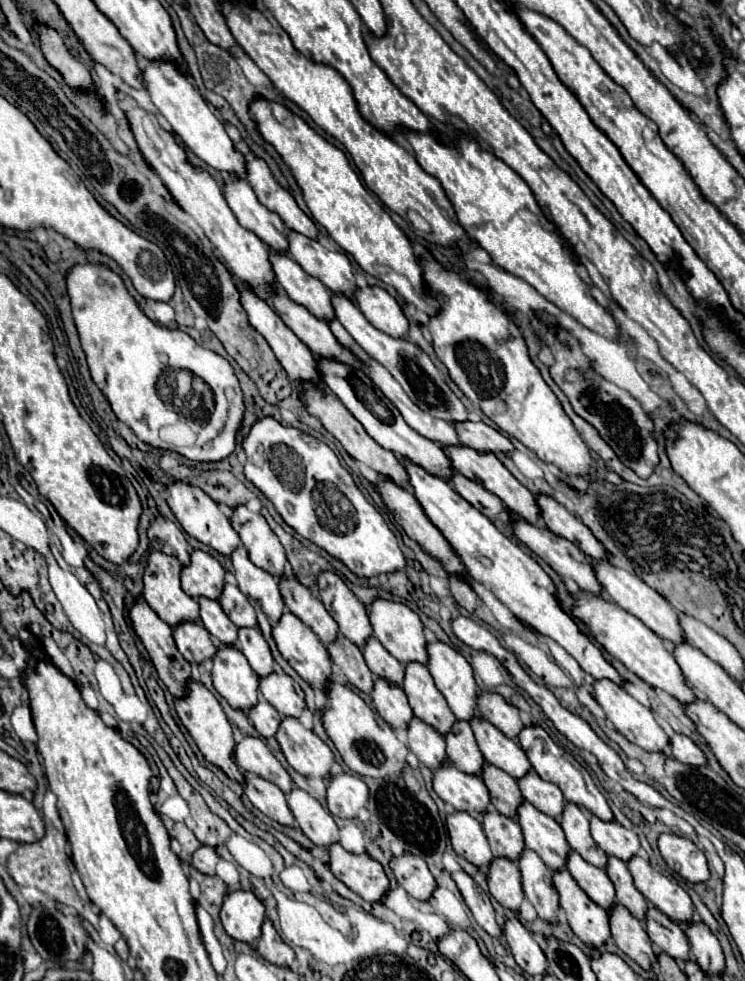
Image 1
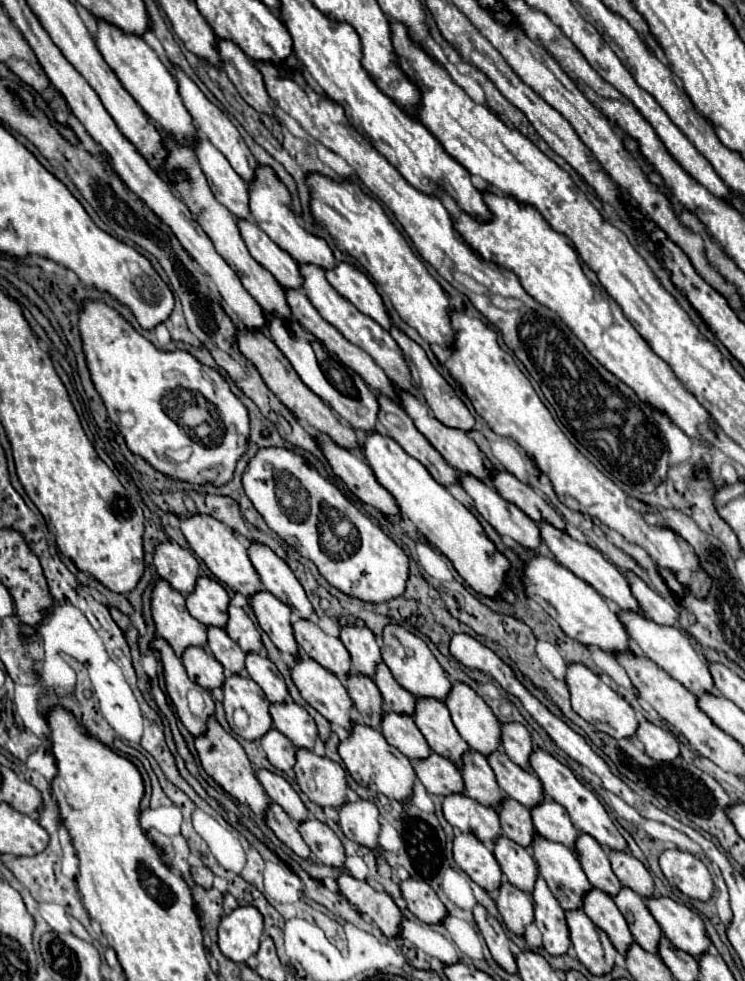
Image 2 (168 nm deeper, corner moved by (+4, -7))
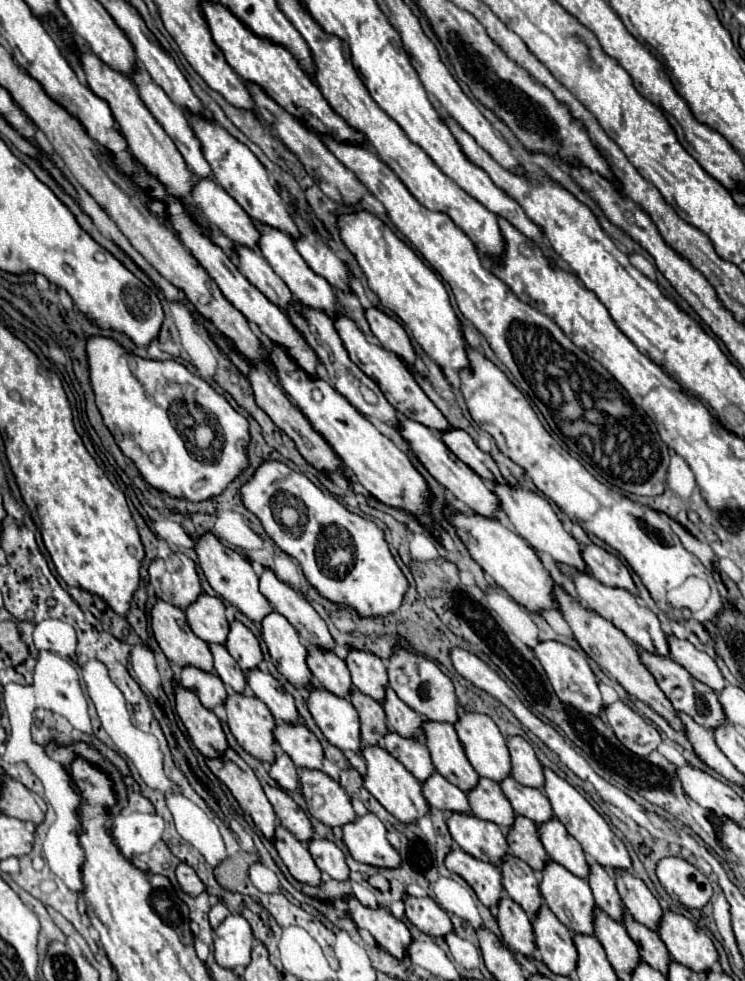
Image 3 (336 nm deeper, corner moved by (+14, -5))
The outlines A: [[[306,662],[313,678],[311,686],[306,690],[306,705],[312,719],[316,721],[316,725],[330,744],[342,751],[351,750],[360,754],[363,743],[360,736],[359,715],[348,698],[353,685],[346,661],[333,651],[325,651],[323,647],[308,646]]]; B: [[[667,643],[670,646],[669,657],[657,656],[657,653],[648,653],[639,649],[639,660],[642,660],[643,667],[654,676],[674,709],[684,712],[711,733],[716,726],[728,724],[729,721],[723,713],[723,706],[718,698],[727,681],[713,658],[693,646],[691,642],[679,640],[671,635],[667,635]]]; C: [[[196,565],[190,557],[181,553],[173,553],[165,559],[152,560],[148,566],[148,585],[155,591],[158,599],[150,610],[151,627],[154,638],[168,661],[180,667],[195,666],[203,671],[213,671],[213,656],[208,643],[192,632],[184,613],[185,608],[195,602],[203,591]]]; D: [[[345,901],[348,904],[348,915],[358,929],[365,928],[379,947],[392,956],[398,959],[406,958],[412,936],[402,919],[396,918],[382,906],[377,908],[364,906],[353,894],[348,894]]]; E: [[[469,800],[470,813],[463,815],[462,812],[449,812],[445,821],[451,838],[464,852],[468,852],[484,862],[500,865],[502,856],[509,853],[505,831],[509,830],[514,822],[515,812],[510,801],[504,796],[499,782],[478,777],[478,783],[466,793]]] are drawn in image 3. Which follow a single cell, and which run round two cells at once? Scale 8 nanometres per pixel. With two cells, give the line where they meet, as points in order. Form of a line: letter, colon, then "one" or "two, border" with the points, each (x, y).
A: two, border (313, 682), (336, 695), (347, 698)
B: two, border (669, 657), (682, 665), (699, 681), (705, 683), (718, 693)
C: two, border (158, 599), (169, 601), (183, 610)
D: one
E: two, border (470, 813), (493, 821), (505, 830)

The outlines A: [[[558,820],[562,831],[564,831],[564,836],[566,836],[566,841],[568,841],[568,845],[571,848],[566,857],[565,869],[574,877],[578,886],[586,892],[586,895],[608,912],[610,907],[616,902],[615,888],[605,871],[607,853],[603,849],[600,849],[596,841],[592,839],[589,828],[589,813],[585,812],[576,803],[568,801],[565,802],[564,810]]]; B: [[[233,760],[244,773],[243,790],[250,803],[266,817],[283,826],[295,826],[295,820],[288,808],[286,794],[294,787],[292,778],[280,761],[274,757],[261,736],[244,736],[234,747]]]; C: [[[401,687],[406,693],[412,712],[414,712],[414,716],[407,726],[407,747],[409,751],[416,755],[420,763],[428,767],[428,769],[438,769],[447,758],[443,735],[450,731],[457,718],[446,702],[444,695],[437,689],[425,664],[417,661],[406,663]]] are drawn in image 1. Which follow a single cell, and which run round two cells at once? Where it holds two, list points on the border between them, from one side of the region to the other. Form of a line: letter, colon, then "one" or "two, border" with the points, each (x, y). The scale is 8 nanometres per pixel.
A: two, border (571, 850), (575, 850), (592, 864), (604, 868)
B: two, border (244, 773), (257, 774), (271, 780), (285, 794)
C: two, border (414, 716), (427, 722), (442, 736)

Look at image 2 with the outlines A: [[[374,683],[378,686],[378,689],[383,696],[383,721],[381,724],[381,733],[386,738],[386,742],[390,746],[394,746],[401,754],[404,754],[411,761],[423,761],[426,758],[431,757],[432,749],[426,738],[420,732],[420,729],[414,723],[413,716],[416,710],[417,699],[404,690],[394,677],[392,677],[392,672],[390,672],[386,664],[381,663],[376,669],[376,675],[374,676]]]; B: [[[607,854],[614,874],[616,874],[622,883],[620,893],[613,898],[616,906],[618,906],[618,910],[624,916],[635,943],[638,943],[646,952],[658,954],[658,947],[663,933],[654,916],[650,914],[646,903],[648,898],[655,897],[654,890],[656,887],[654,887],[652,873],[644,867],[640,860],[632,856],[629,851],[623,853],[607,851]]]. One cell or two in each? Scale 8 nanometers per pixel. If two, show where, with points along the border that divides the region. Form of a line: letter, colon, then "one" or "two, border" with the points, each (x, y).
A: two, border (384, 713), (395, 712), (412, 717)
B: two, border (622, 887), (628, 887), (645, 900)

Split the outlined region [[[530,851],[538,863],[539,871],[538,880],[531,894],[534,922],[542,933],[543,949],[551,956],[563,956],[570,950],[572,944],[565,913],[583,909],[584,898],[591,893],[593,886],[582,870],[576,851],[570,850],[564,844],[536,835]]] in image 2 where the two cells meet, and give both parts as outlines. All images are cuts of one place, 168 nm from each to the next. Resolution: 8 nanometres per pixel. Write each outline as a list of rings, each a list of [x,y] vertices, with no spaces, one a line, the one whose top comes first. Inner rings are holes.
[[[536,835],[533,844],[530,847],[534,859],[538,863],[539,877],[544,878],[548,889],[554,894],[557,902],[564,908],[565,912],[575,912],[583,909],[584,898],[591,893],[593,886],[588,881],[582,865],[578,861],[576,851],[570,850],[564,844],[552,842]]]
[[[538,877],[531,894],[535,925],[542,933],[543,949],[551,956],[563,956],[570,950],[572,941],[565,911],[548,889],[544,878]]]

